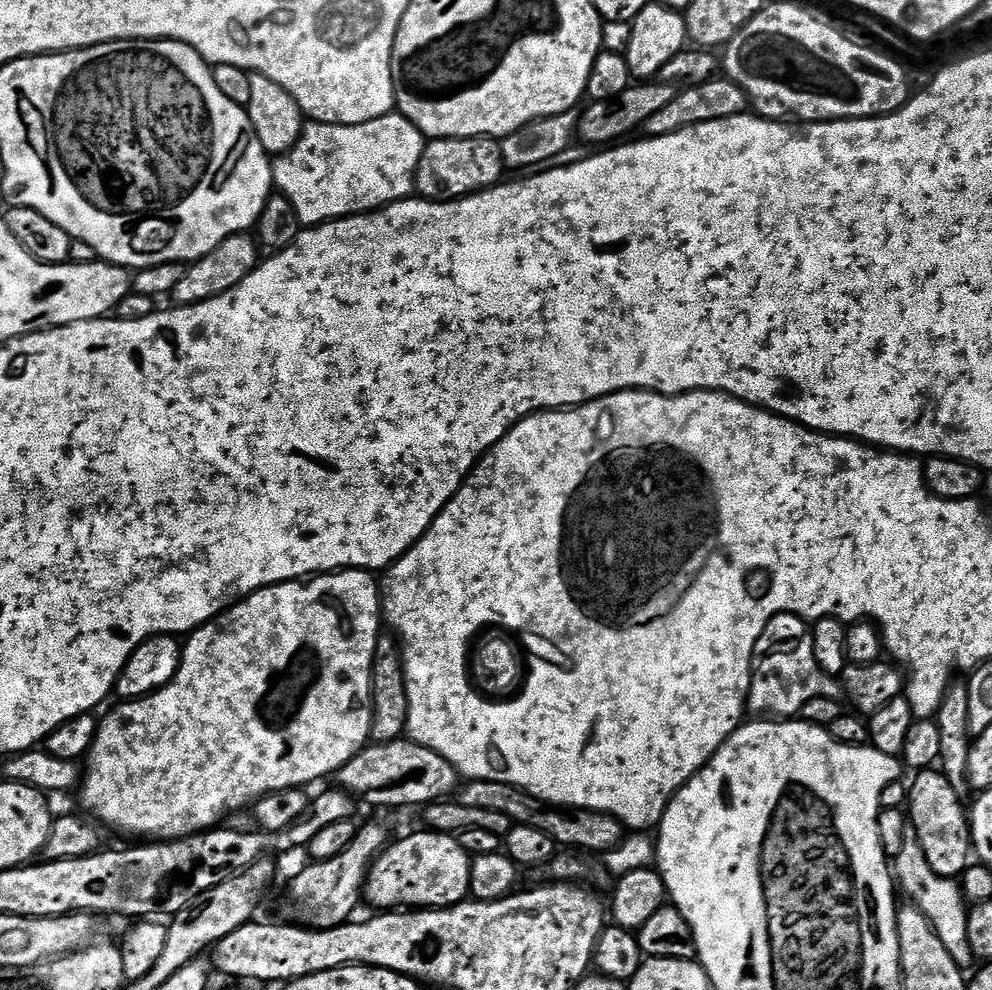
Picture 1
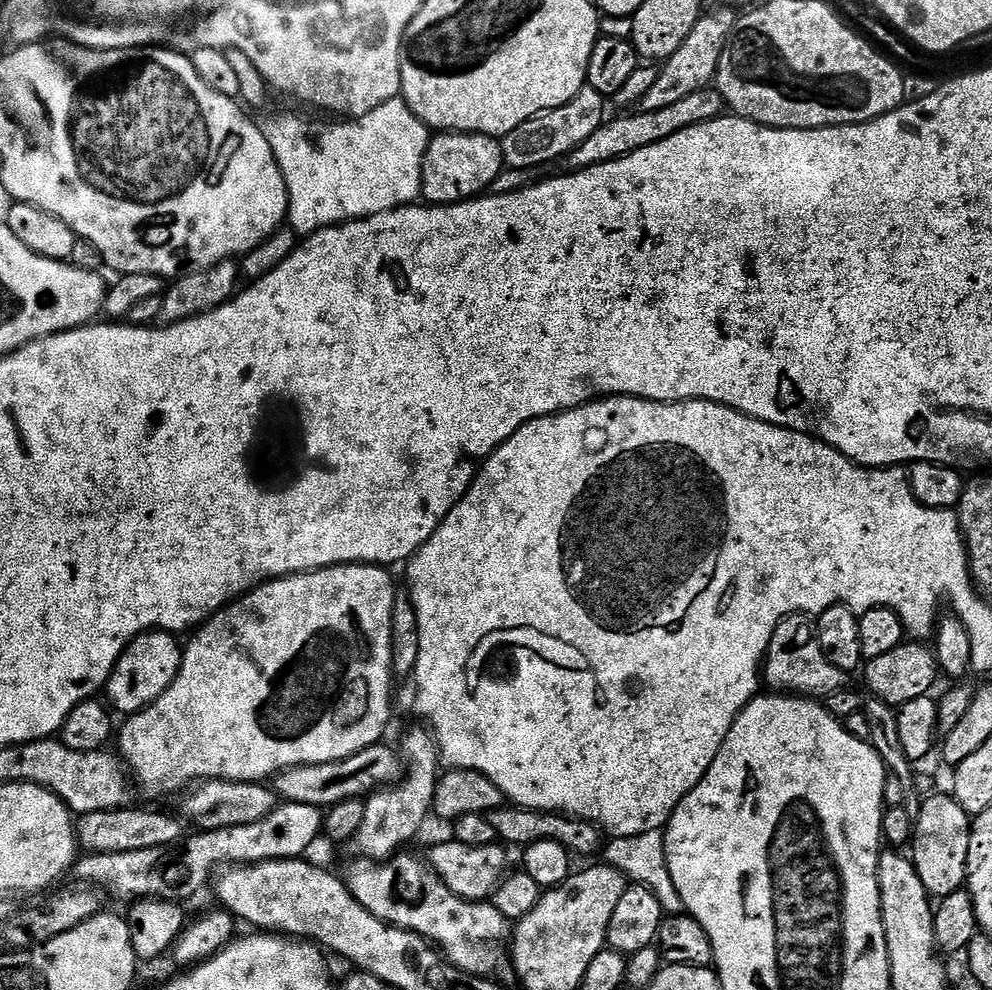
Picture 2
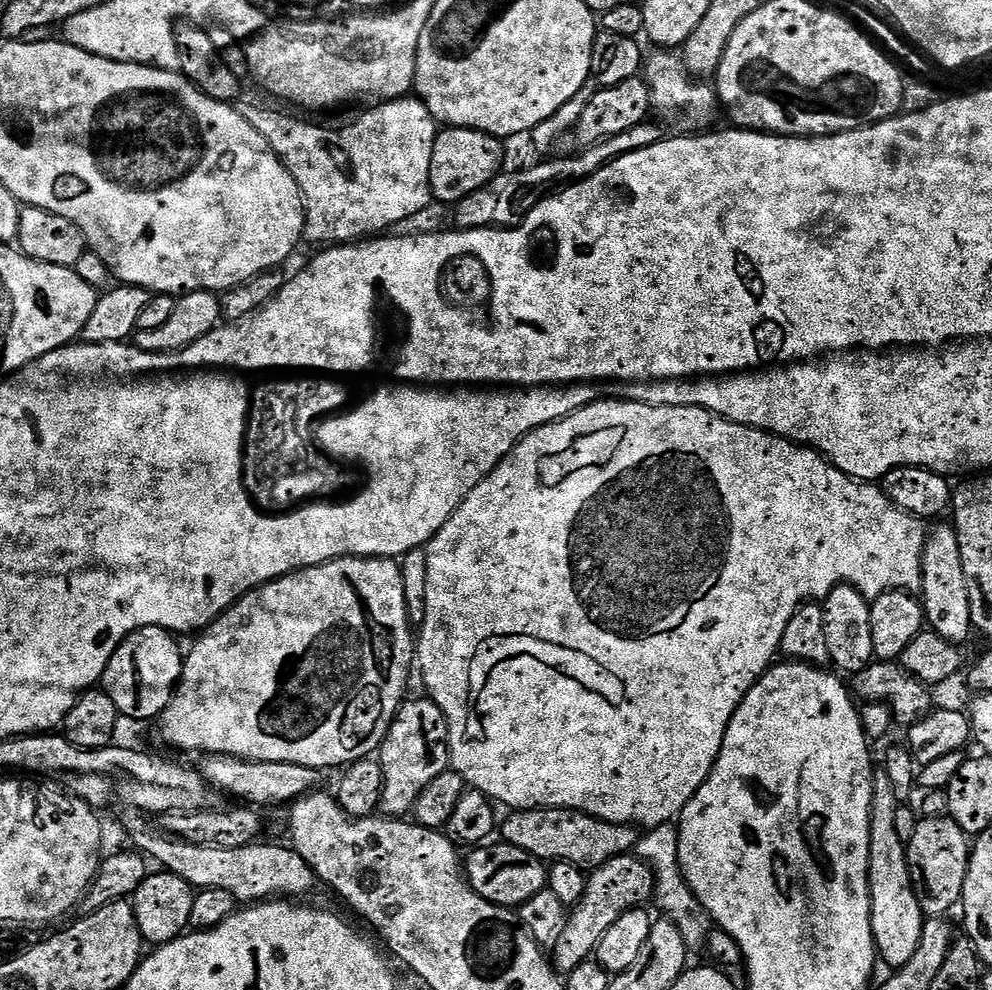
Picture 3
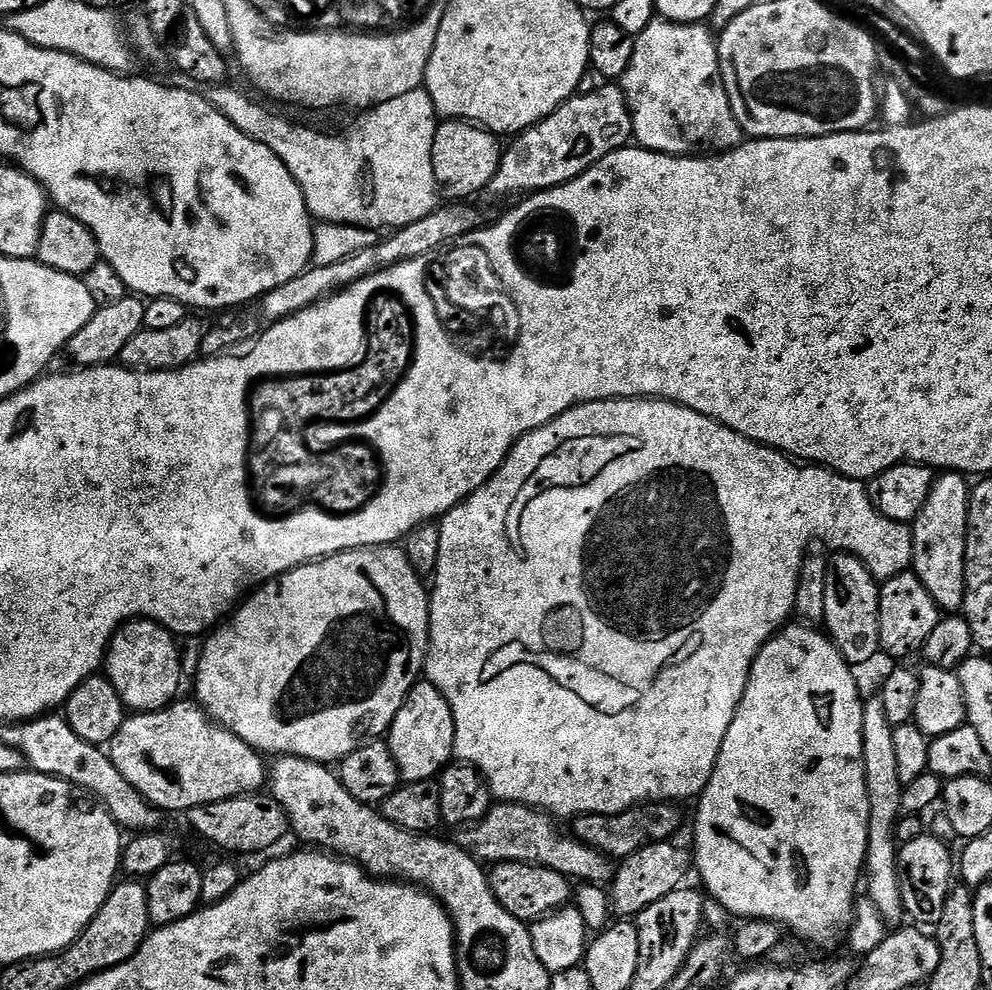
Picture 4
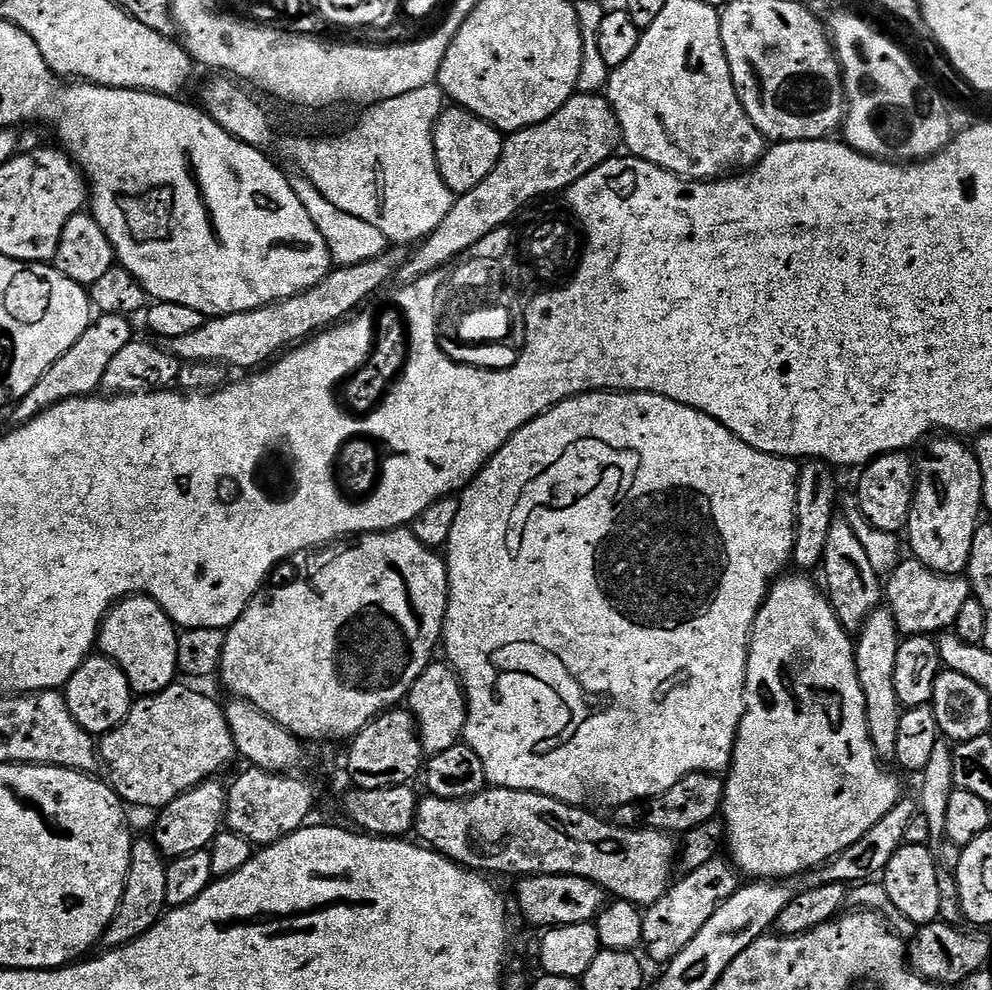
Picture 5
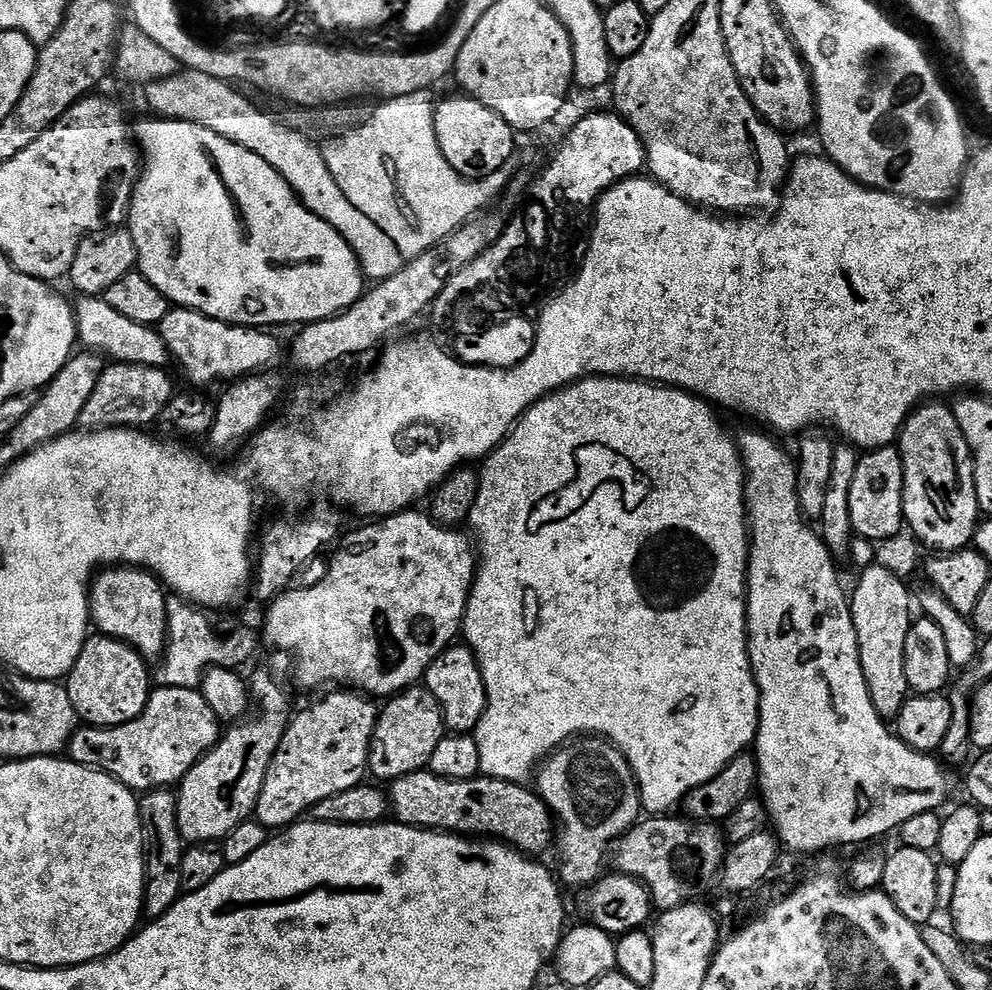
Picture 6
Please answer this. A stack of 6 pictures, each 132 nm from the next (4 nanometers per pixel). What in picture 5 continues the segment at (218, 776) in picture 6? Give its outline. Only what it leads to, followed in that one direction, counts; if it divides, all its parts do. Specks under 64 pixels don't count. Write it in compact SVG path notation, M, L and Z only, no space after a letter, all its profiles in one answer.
M219 779L205 780L189 792L183 792L177 800L159 809L156 829L150 832L151 839L156 841L160 855L175 858L203 852L211 845L212 840L225 827L224 811L228 801L228 788L220 785Z

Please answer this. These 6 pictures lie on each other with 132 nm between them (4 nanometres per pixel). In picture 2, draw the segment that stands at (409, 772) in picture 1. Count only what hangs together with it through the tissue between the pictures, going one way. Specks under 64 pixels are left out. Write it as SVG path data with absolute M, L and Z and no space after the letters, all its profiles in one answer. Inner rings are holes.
M381 742L371 748L364 748L334 762L321 764L303 764L297 768L286 768L276 773L274 791L281 801L302 806L314 806L321 810L333 808L343 800L354 800L367 797L377 791L378 786L396 783L402 775L402 760L395 751L392 752ZM276 783L276 784L275 784Z

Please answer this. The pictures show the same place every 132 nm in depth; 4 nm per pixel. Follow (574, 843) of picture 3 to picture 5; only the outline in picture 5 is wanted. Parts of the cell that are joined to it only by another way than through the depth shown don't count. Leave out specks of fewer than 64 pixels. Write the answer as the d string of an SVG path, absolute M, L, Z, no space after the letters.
M695 772L678 786L670 786L661 796L651 796L649 800L635 804L622 804L615 809L614 820L621 828L653 828L665 834L683 834L694 830L703 824L721 815L724 807L724 781L723 775L715 772Z

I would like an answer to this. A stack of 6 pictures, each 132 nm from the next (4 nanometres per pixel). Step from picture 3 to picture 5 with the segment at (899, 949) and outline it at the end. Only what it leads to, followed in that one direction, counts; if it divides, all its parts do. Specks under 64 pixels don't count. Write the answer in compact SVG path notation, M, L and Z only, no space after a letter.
M881 606L872 612L854 640L858 682L866 698L866 726L870 730L870 742L874 742L874 750L884 762L895 761L898 746L898 722L902 709L894 690L894 662L898 662L901 639L894 614Z

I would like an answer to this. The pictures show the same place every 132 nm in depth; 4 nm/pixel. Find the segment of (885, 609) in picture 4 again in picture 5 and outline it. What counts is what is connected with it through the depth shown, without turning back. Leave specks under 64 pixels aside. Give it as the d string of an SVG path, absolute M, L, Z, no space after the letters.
M915 558L901 559L886 580L886 607L894 614L901 637L935 637L951 629L962 611L962 605L970 599L973 599L972 585L963 575L943 576Z

